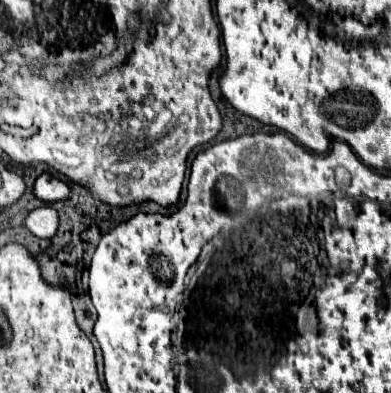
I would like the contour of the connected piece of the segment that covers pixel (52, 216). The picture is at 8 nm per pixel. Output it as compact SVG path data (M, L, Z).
M51 205L33 209L25 219L25 227L39 239L51 239L59 229L59 213Z

